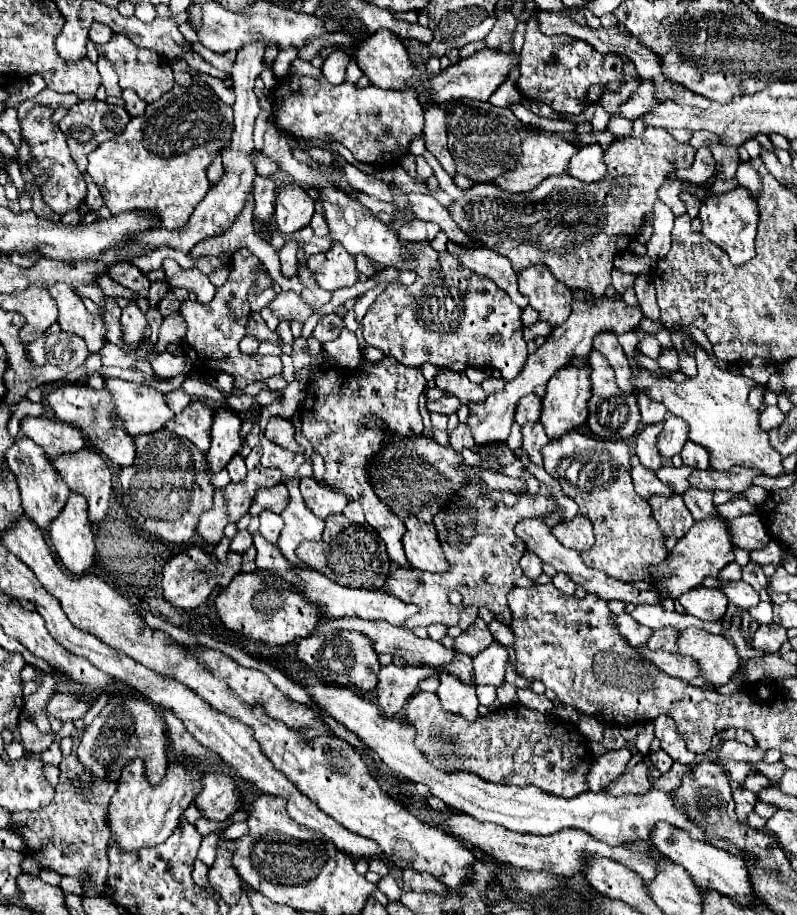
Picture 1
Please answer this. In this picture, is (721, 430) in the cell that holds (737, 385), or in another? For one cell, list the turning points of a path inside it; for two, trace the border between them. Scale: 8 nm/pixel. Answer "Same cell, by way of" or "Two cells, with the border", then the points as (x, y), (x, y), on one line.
Same cell, by way of (730, 409)

